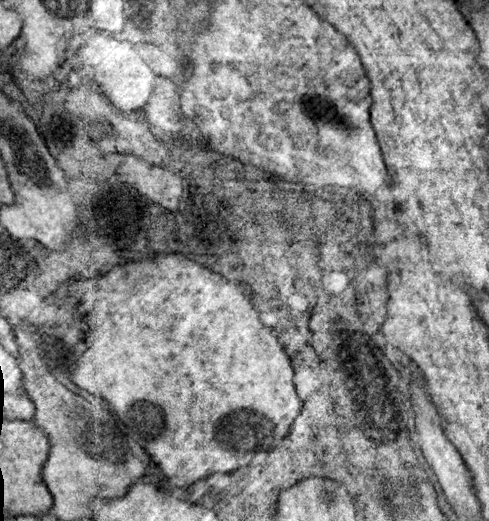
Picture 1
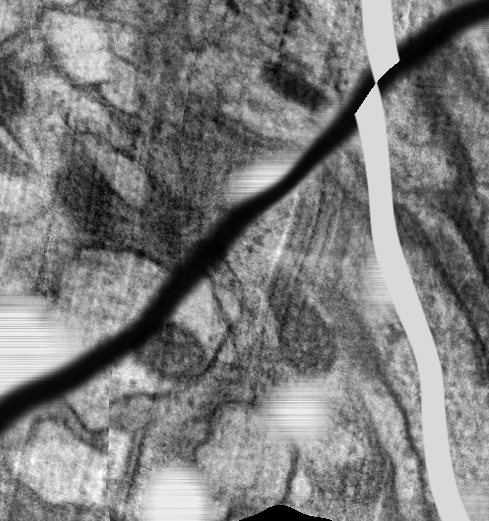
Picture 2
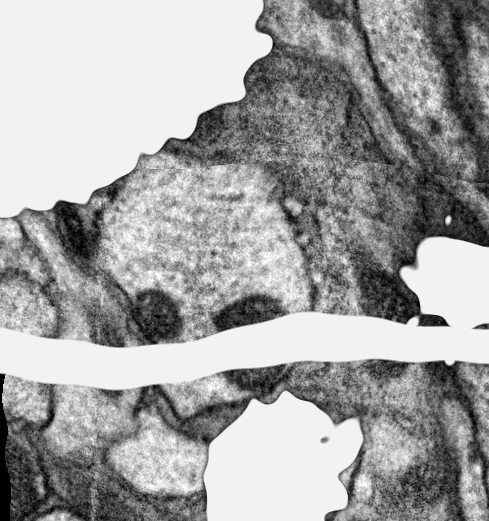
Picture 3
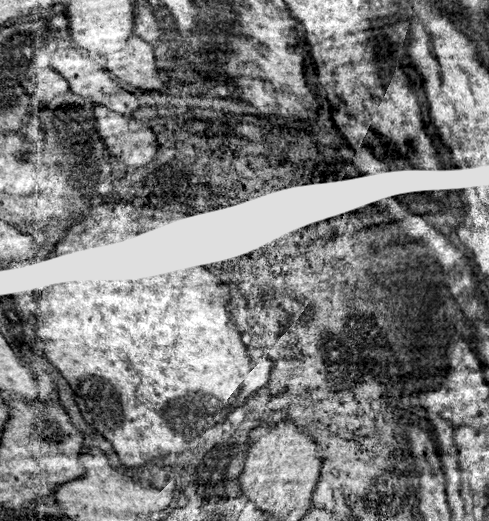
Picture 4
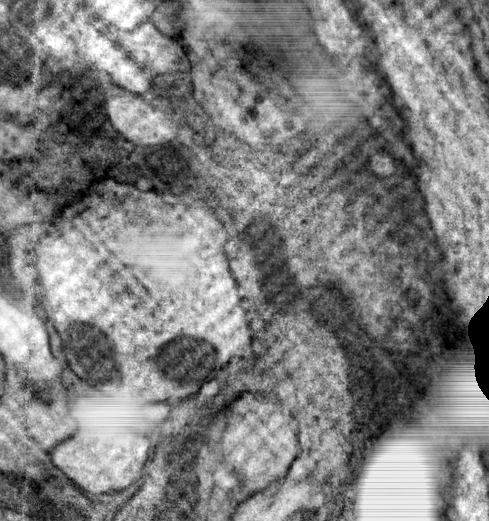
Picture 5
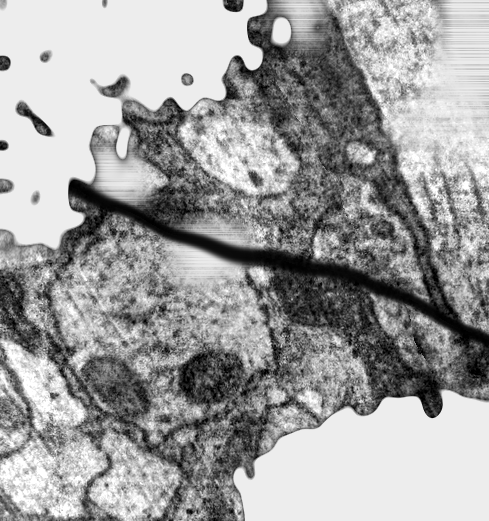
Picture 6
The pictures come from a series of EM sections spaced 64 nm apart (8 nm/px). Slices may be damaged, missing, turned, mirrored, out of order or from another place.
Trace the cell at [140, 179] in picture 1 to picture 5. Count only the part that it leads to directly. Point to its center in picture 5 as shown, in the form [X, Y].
[135, 119]

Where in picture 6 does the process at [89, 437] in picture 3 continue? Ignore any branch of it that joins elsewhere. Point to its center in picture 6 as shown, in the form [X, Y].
[45, 481]

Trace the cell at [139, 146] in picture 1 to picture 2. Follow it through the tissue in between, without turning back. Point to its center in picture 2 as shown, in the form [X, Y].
[82, 112]

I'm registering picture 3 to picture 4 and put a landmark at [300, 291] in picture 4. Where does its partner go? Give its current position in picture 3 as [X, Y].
[361, 198]

